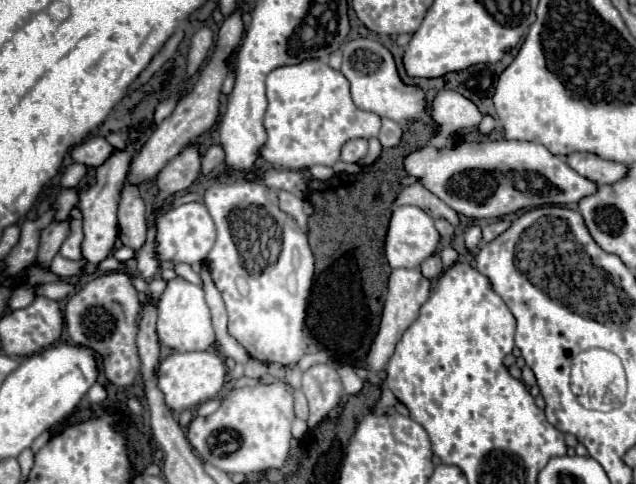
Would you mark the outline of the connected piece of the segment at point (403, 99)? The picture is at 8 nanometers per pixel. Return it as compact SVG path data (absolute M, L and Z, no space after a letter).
M353 39L343 47L343 63L341 73L351 83L351 95L359 109L371 111L379 117L387 117L405 125L409 121L417 121L427 113L427 99L425 91L417 85L405 85L399 77L395 59L391 51L373 39Z

